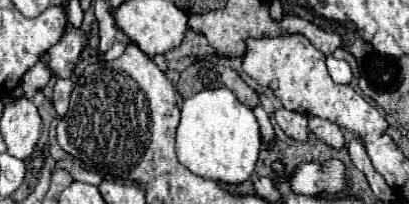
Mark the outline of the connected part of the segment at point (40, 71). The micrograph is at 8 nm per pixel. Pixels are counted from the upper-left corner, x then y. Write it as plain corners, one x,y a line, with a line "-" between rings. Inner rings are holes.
39,61
33,69
29,69
25,75
23,75
23,83
21,83
21,89
25,91
25,97
27,99
31,99
37,91
41,91
45,85
47,85
47,81
49,81
49,71
47,71
47,67

